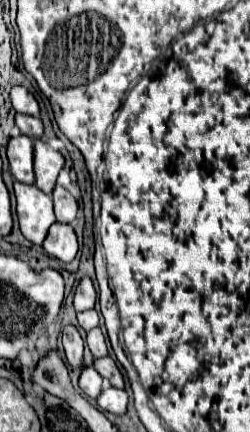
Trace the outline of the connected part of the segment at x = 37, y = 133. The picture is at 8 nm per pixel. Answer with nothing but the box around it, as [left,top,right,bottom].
[16,115,42,139]

